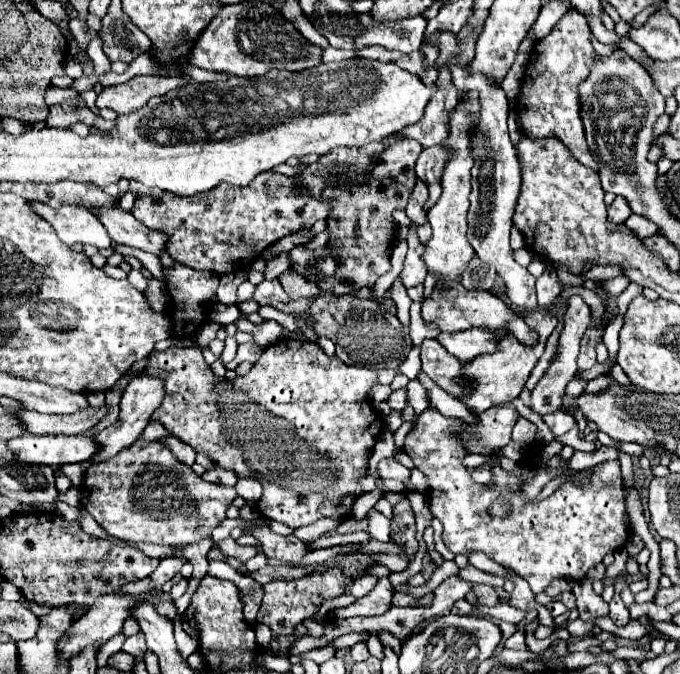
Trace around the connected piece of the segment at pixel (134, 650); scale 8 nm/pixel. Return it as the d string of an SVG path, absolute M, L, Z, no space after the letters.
M136 633L132 637L126 637L124 645L122 645L122 651L126 651L128 655L132 657L144 657L146 653L146 641L144 641L144 635L142 633Z

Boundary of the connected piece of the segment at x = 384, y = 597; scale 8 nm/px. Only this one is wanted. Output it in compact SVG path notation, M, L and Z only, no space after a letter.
M382 577L378 581L378 585L370 591L370 595L358 599L354 605L346 607L346 609L336 609L334 615L338 619L344 617L366 617L366 615L382 615L390 609L390 599L392 599L392 585L386 577Z

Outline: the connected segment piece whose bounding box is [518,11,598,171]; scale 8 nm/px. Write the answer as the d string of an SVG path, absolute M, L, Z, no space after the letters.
M576 11L566 13L554 25L550 35L532 47L518 95L518 121L526 137L556 137L570 149L576 161L590 167L592 171L598 171L598 163L592 159L586 147L582 121L578 115L578 85L586 79L590 63L594 63L594 55L596 51L590 43L590 27L586 19Z

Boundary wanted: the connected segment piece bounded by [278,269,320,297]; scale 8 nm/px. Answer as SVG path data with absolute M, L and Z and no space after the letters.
M286 269L280 277L278 277L282 289L290 295L290 297L306 297L306 295L318 295L318 287L314 287L314 283L306 283L298 273Z

